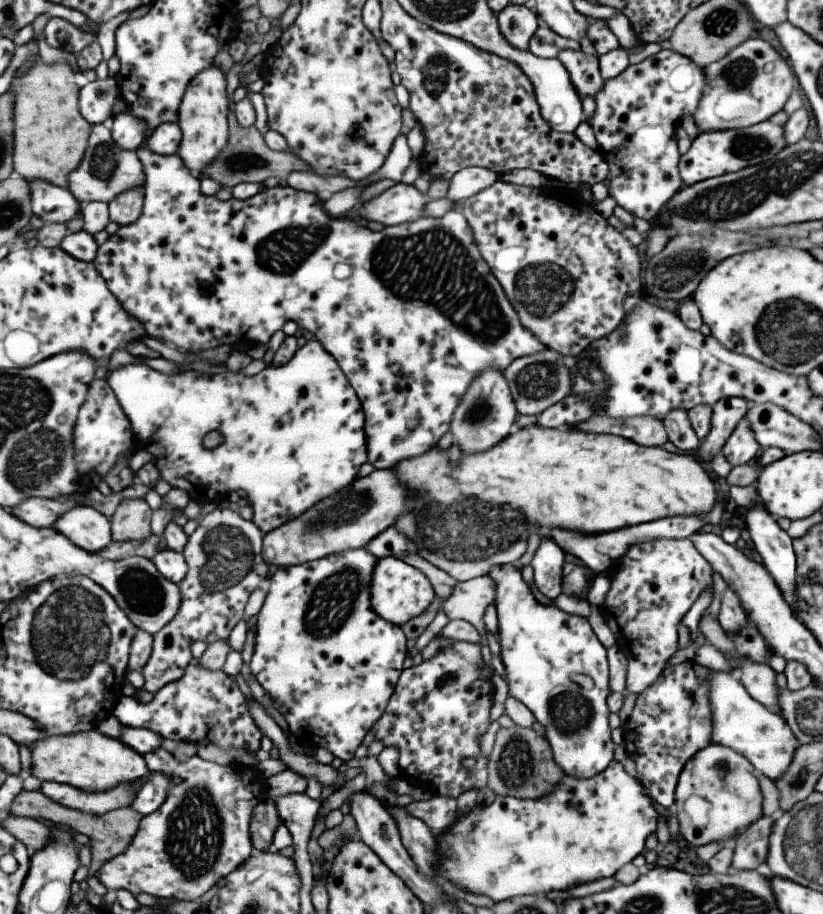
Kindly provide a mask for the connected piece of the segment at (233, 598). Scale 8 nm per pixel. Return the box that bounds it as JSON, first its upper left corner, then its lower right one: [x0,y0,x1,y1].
[140,506,269,694]

